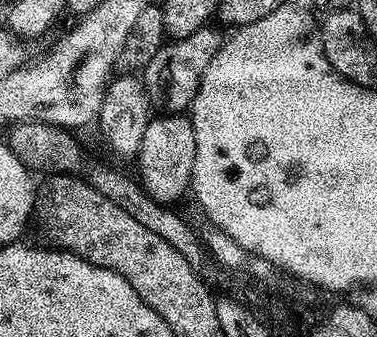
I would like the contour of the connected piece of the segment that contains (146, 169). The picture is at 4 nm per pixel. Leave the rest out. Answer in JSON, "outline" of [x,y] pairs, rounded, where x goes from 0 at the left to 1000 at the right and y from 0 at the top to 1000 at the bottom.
{"outline":[[[488,335],[416,338],[387,371],[387,395],[377,407],[371,457],[369,528],[379,564],[390,567],[406,591],[446,608],[454,591],[477,591],[501,576],[509,549],[509,504],[515,501],[515,371],[507,350]]]}

